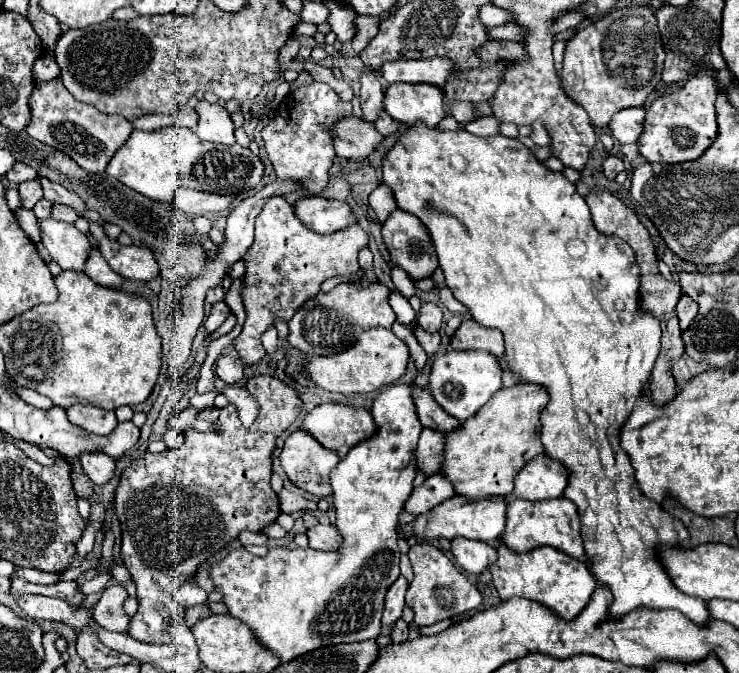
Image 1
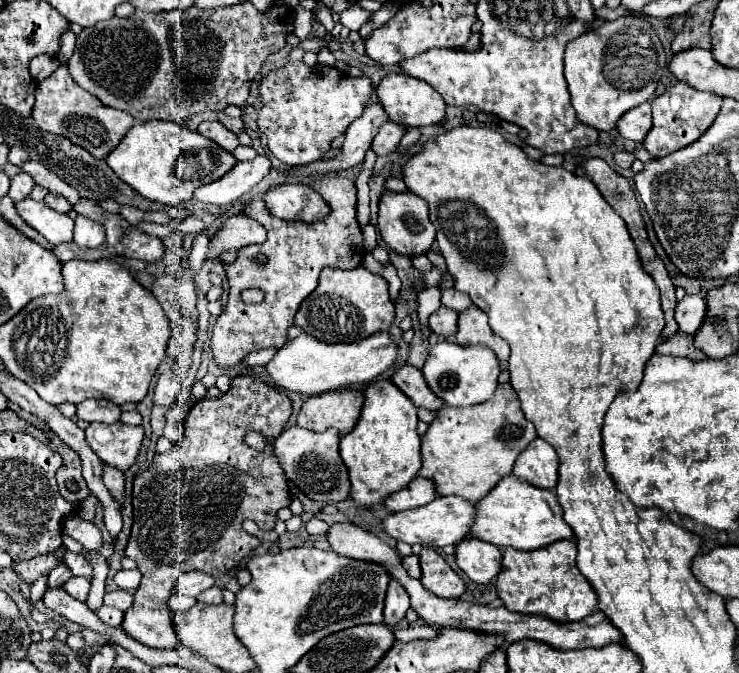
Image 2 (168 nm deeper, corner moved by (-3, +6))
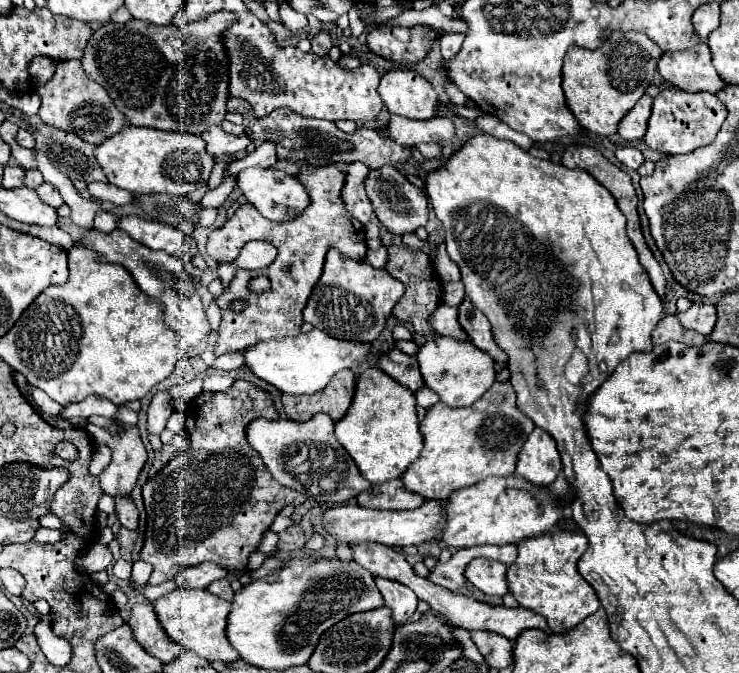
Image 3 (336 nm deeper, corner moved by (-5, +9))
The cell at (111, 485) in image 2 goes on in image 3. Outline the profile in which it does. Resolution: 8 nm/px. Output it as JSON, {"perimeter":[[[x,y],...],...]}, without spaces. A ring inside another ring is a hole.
{"perimeter":[[[116,495],[116,517],[122,523],[122,527],[126,529],[136,529],[138,527],[138,509],[134,505],[134,501],[130,499],[130,495]]]}

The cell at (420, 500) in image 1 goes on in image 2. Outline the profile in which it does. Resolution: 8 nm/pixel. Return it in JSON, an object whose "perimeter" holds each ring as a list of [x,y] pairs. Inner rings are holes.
{"perimeter":[[[416,476],[406,488],[390,494],[390,498],[386,498],[384,506],[390,512],[402,512],[402,510],[410,510],[410,508],[418,508],[422,504],[428,504],[436,498],[436,488],[430,480]]]}

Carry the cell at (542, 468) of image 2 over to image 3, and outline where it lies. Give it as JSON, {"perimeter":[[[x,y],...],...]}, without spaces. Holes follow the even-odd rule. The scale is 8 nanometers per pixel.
{"perimeter":[[[534,427],[524,447],[518,453],[516,477],[528,479],[532,483],[550,485],[556,481],[562,469],[560,453],[556,451],[556,441],[546,433]]]}

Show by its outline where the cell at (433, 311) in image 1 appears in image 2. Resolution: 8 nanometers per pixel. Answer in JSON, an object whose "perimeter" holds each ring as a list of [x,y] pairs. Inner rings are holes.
{"perimeter":[[[440,306],[436,312],[430,314],[430,330],[438,336],[452,338],[456,334],[456,322],[458,322],[458,312],[446,306]]]}

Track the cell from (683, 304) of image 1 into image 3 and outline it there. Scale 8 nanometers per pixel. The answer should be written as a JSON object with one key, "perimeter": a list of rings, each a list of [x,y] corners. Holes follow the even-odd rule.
{"perimeter":[[[692,303],[692,307],[688,311],[676,313],[676,317],[680,319],[682,327],[698,331],[708,337],[716,323],[716,307],[708,305],[708,303]]]}

